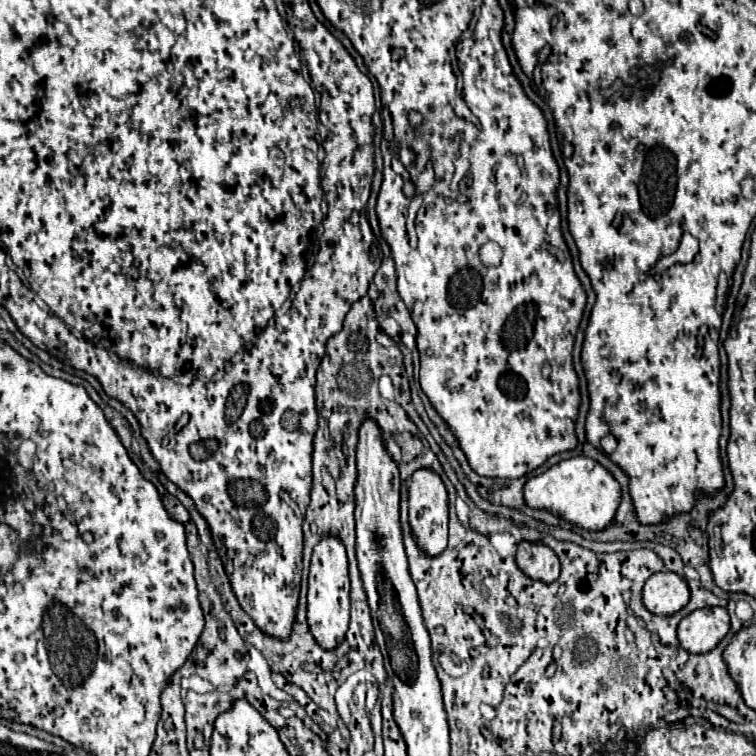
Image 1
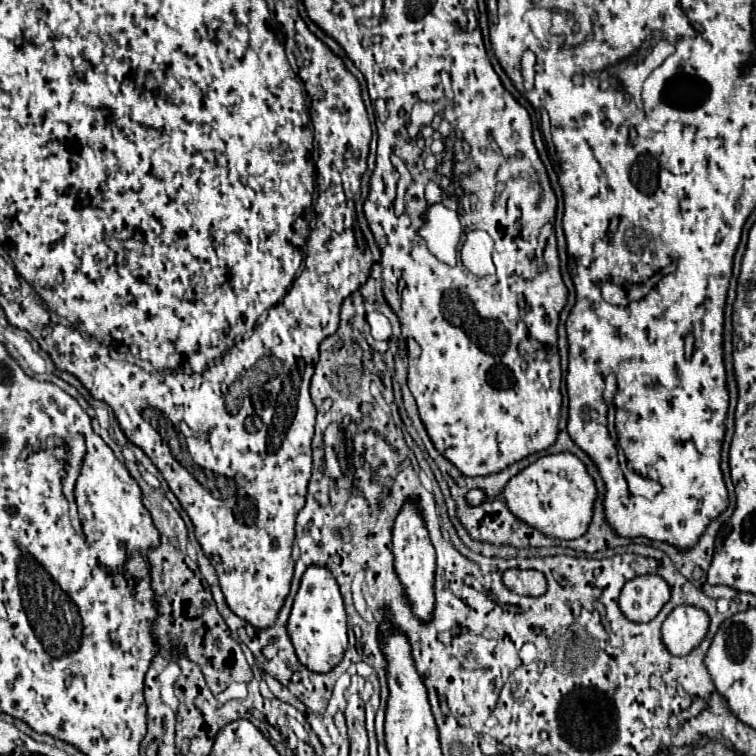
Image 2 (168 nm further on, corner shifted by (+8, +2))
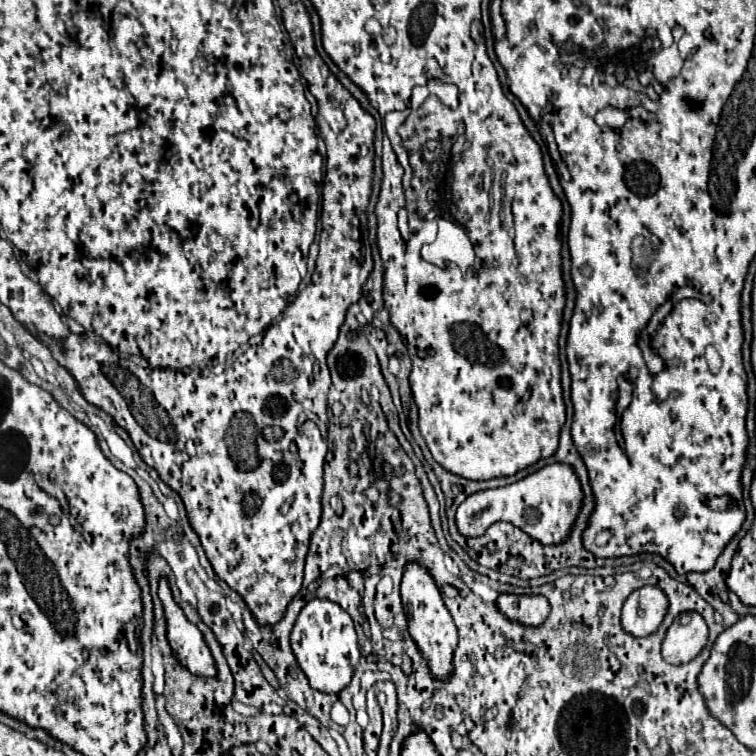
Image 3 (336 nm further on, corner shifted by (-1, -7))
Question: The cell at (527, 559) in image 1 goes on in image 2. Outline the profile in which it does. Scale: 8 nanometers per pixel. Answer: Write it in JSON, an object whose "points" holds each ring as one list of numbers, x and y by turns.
{"points":[[506,570,502,582,520,596,542,596,546,592,546,578,538,570]]}

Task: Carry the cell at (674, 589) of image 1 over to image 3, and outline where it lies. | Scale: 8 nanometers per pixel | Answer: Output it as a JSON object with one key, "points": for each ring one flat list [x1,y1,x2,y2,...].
{"points":[[645,585,641,589,635,589,627,597,623,605,621,623,627,633,635,637,647,637,657,631,665,615,667,595,655,585]]}

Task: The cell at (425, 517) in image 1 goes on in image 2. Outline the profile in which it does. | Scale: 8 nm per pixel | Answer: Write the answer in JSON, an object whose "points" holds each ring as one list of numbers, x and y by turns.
{"points":[[408,502,402,512,396,518,394,524,394,538,392,538,392,554,394,554,394,570,398,574,398,580,404,588,404,596,412,608,412,614,422,622,430,622,434,618,434,546,430,542,430,536,426,534,426,526,422,522,422,516,418,514,418,508,414,502]]}

